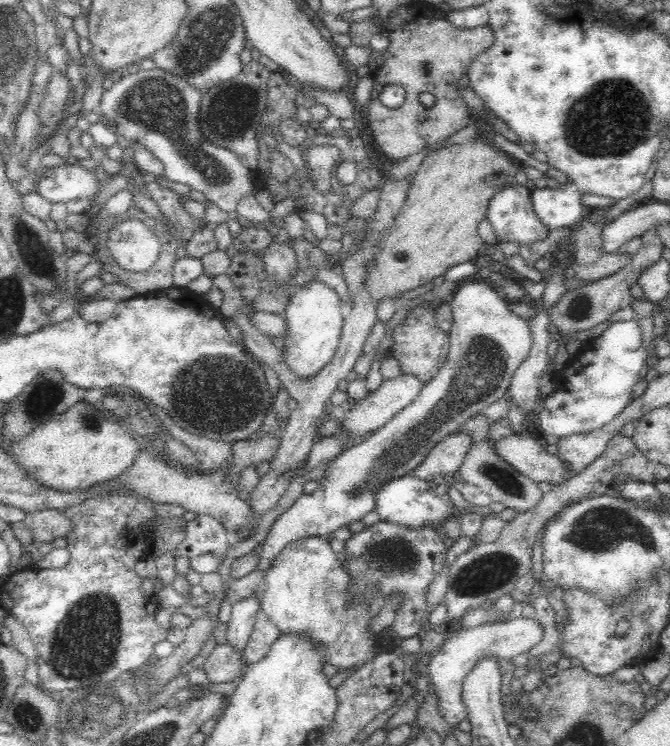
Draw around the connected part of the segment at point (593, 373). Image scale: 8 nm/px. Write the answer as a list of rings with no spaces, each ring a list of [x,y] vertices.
[[[633,319],[611,322],[597,338],[584,338],[582,347],[567,362],[564,370],[553,374],[554,390],[544,397],[541,410],[536,414],[538,432],[562,438],[580,432],[592,432],[616,418],[631,402],[632,388],[640,379],[640,370],[645,361],[642,340],[638,321]]]

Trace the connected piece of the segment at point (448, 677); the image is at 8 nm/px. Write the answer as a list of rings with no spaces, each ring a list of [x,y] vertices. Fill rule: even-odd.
[[[516,617],[506,622],[498,622],[498,626],[474,626],[461,628],[455,625],[447,629],[444,644],[430,655],[426,662],[426,674],[432,681],[433,690],[438,694],[439,707],[444,721],[453,729],[458,729],[460,722],[468,719],[468,710],[462,701],[464,677],[478,664],[480,658],[494,658],[500,664],[508,664],[508,660],[529,650],[538,644],[544,636],[544,629],[536,618]]]

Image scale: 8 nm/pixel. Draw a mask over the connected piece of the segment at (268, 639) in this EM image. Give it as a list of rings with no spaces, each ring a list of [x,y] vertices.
[[[260,609],[250,633],[248,642],[244,647],[244,656],[248,664],[262,660],[272,643],[281,635],[280,629],[272,623],[270,617]]]

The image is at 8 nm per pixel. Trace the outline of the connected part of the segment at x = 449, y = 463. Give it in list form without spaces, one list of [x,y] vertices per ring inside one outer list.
[[[454,432],[434,445],[422,464],[412,470],[410,475],[424,480],[441,480],[450,473],[459,470],[466,451],[469,449],[471,436],[467,432]]]

